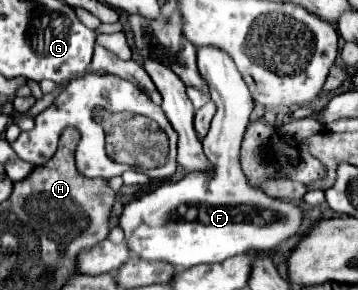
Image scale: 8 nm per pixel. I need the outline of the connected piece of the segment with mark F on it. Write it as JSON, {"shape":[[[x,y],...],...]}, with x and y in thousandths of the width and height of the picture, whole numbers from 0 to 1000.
{"shape":[[[556,159],[550,166],[550,228],[556,228],[556,255],[567,262],[567,276],[578,283],[578,297],[589,310],[589,345],[606,366],[584,462],[567,476],[567,517],[573,517],[573,538],[584,545],[584,559],[595,566],[595,586],[573,593],[573,600],[522,600],[500,628],[461,628],[439,655],[360,697],[332,745],[332,779],[349,800],[355,855],[372,876],[383,876],[394,897],[416,897],[416,903],[422,897],[427,903],[439,903],[439,897],[472,903],[489,924],[534,924],[550,910],[601,910],[601,903],[623,903],[628,890],[684,876],[690,862],[729,862],[729,869],[751,862],[751,855],[785,841],[791,828],[824,821],[835,807],[835,766],[846,752],[841,724],[824,703],[768,690],[768,683],[746,676],[729,648],[696,641],[696,628],[673,586],[668,510],[673,510],[679,455],[696,428],[696,393],[707,379],[707,338],[701,338],[701,317],[651,214],[651,200],[634,179],[606,172],[601,159]]]}

